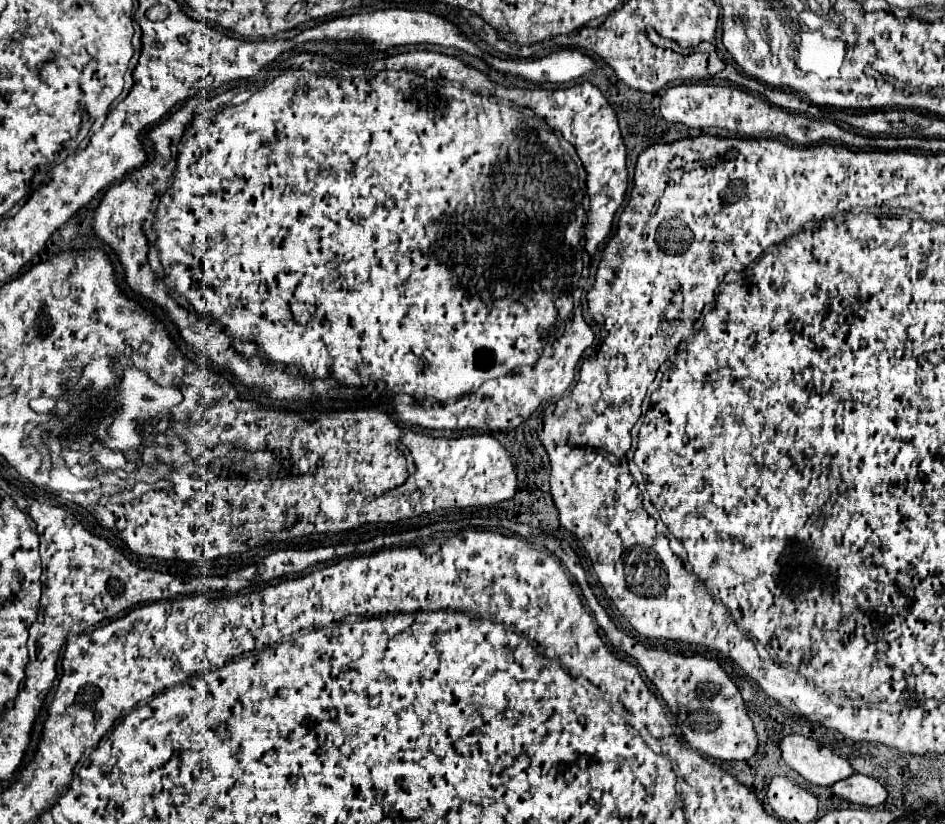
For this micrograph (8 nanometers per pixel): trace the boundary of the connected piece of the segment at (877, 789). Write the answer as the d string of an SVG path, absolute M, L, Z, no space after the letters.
M855 773L849 779L835 783L833 791L837 797L865 807L877 807L887 799L887 789L877 779L861 773Z

